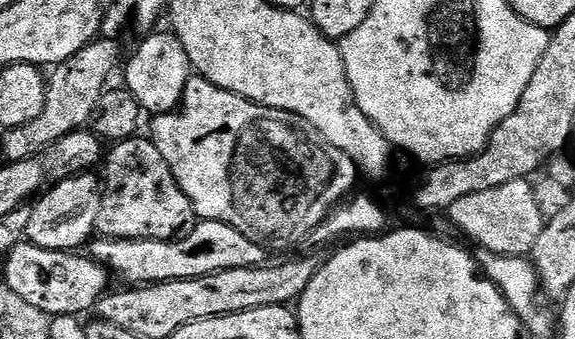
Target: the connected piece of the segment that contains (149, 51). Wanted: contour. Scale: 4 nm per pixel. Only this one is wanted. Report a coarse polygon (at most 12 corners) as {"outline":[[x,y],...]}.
{"outline":[[153,31],[124,62],[146,114],[171,113],[191,76],[183,43]]}

